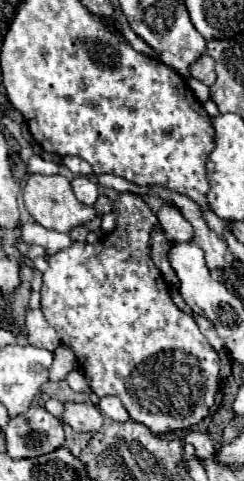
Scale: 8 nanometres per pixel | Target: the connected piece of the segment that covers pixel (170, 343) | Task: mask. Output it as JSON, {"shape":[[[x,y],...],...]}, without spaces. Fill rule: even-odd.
{"shape":[[[130,191],[118,195],[114,215],[116,229],[98,243],[72,243],[68,249],[48,257],[50,267],[44,273],[40,291],[42,313],[56,329],[60,341],[74,351],[98,397],[118,397],[130,413],[130,419],[146,425],[154,435],[194,427],[210,415],[210,407],[214,405],[220,357],[210,349],[196,321],[176,307],[170,297],[170,287],[152,263],[150,233],[160,225],[158,217],[138,193]]]}

